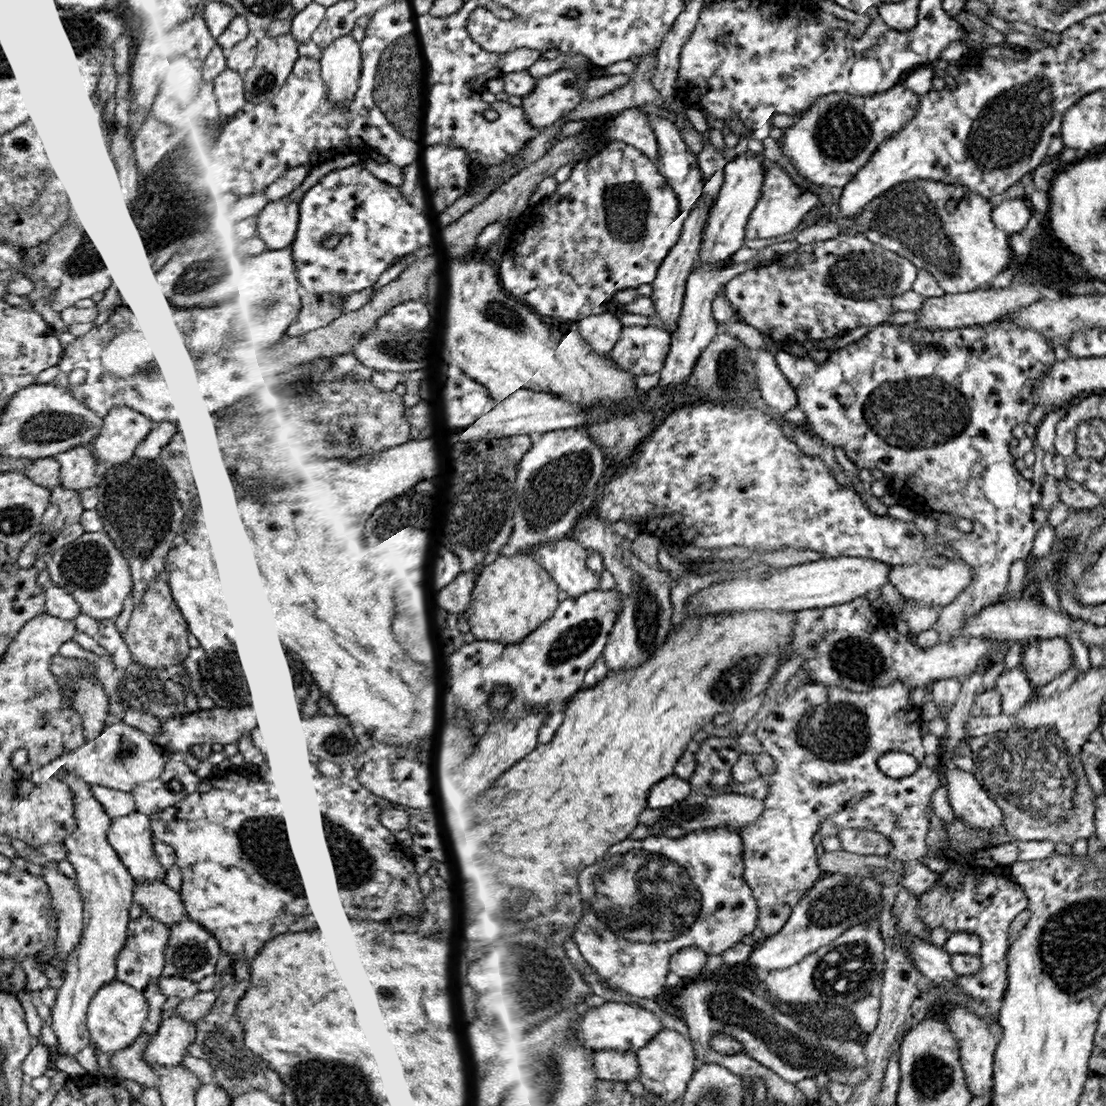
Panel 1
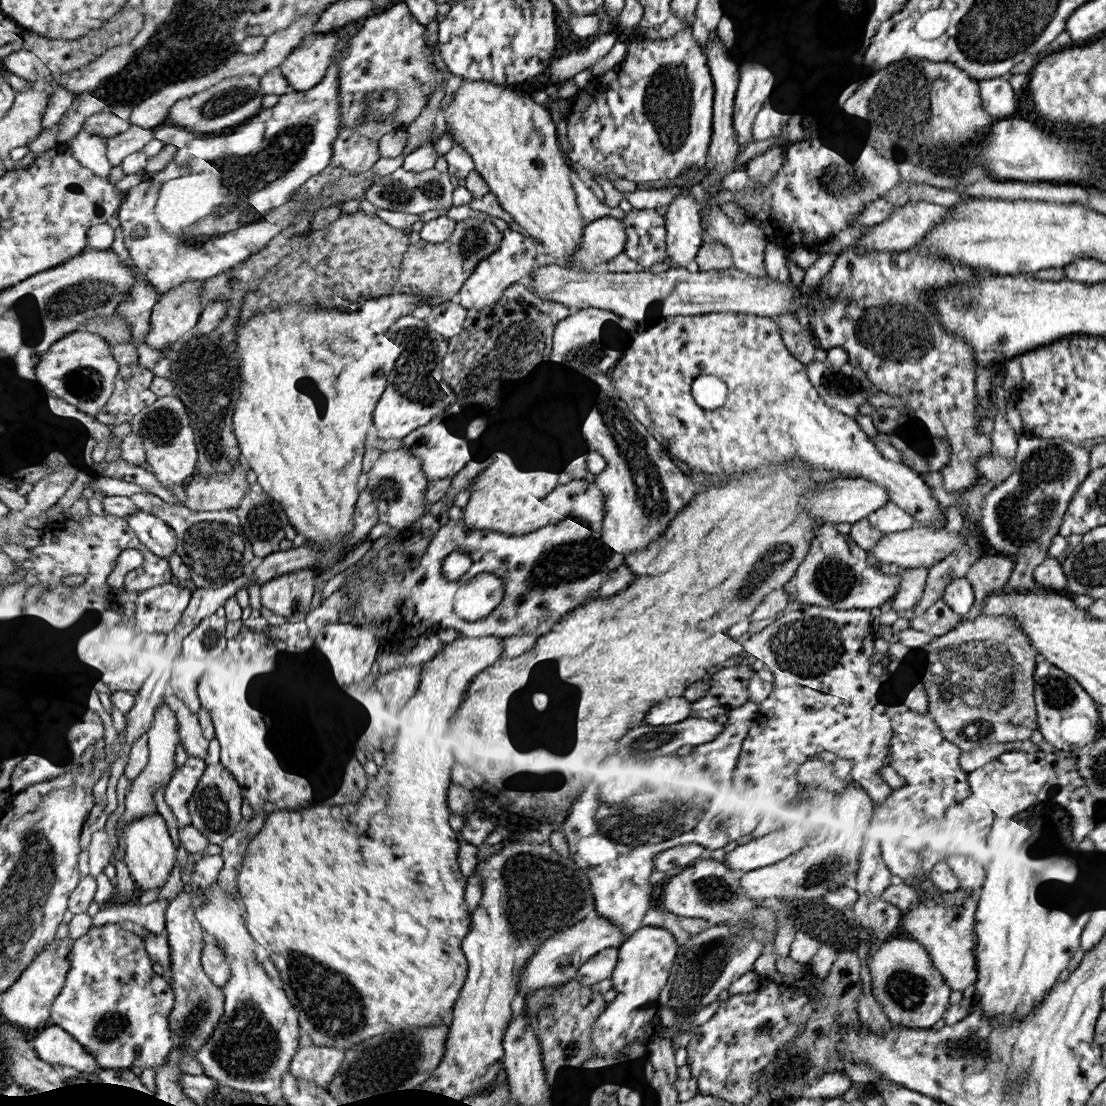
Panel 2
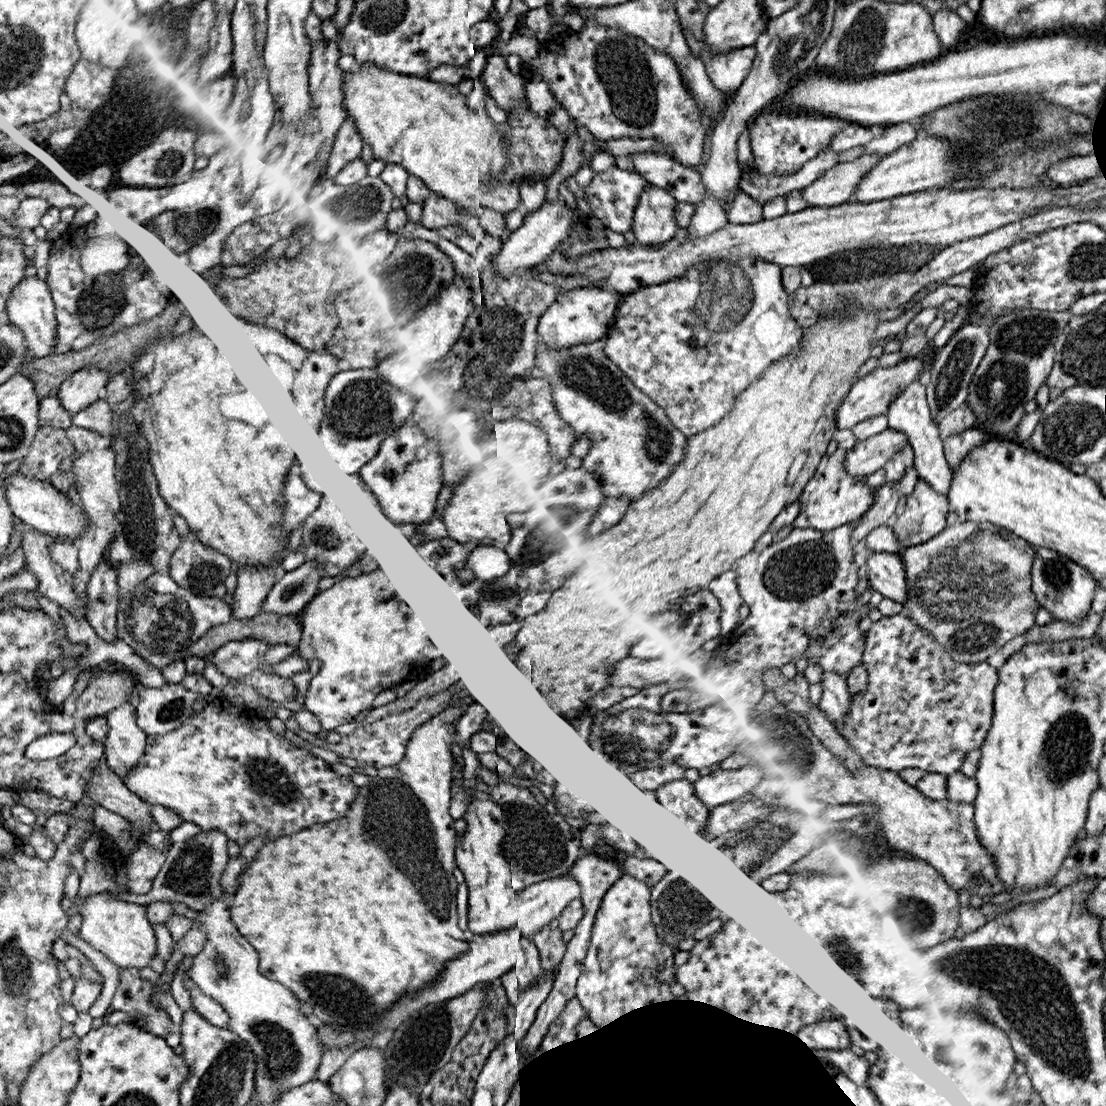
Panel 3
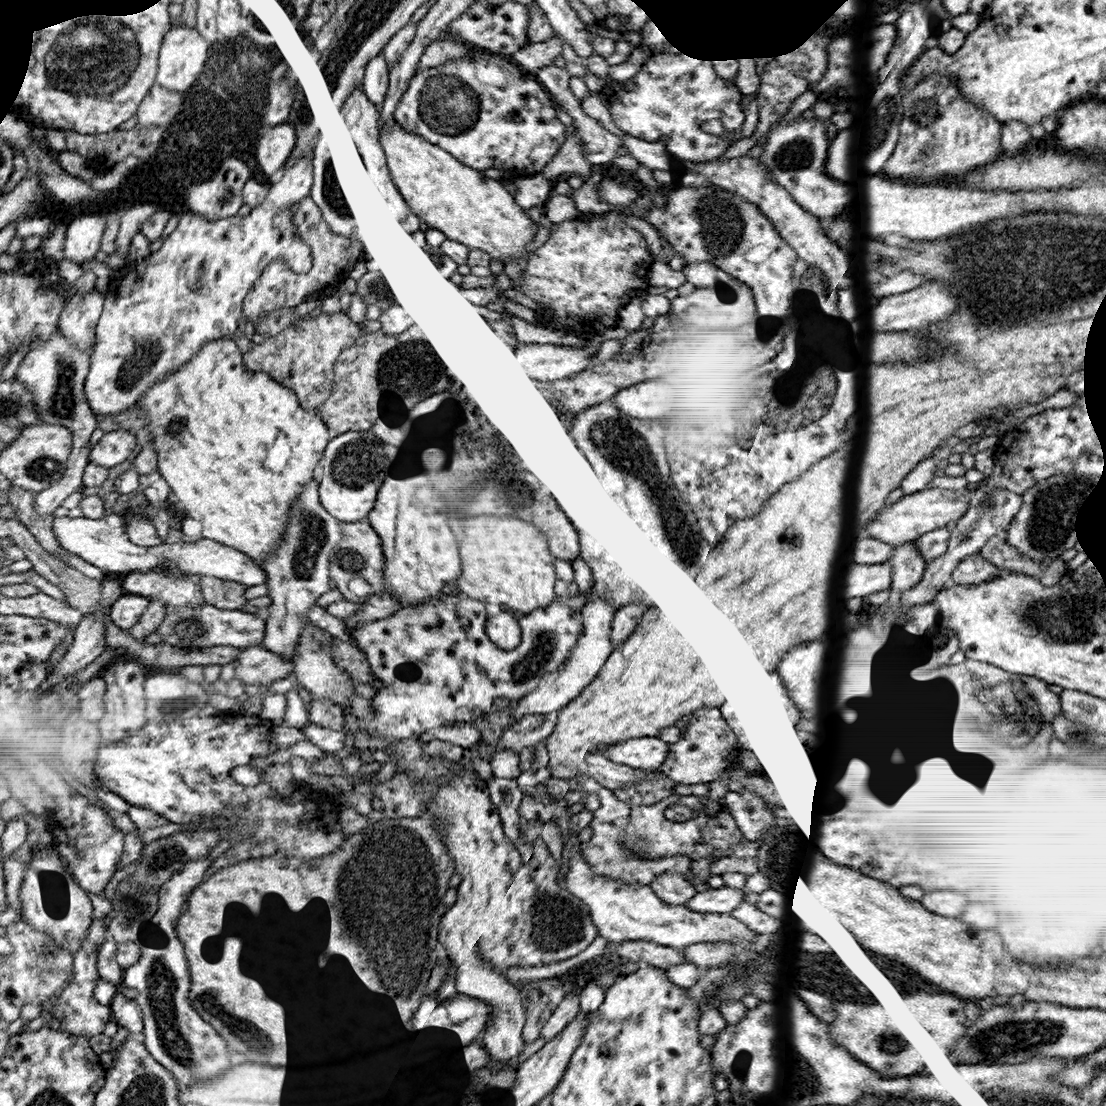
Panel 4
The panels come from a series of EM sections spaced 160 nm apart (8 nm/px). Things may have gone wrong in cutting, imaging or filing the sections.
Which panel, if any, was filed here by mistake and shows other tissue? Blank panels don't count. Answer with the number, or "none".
none

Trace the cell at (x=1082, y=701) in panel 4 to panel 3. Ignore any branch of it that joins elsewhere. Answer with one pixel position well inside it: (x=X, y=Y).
(x=1066, y=591)

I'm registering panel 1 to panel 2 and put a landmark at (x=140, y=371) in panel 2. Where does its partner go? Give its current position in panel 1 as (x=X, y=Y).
(x=79, y=505)

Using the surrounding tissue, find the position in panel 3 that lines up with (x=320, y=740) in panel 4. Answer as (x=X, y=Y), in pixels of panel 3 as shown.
(x=294, y=720)

